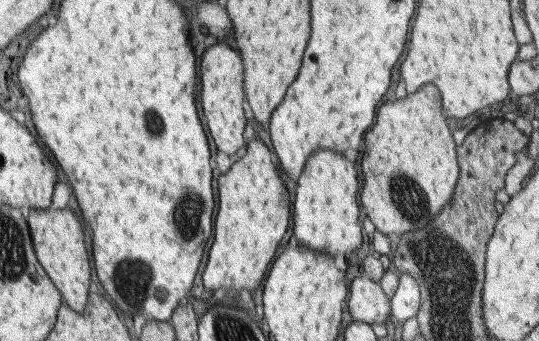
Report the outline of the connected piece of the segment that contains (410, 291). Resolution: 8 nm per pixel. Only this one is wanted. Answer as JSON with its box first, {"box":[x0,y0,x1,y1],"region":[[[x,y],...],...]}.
{"box":[391,272,421,325],"region":[[[402,272],[399,284],[392,295],[391,317],[398,325],[409,318],[416,317],[421,303],[421,294],[416,280],[407,272]]]}

